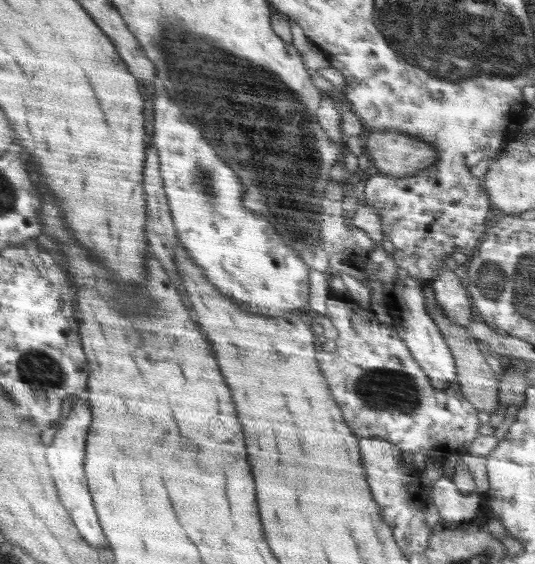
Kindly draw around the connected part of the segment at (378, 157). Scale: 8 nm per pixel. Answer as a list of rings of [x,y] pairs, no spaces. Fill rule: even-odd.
[[[394,129],[387,131],[373,131],[365,143],[364,153],[370,160],[372,172],[382,175],[390,175],[393,177],[409,177],[413,174],[432,166],[434,162],[438,162],[439,153],[428,142],[419,140],[418,137],[401,133]]]

